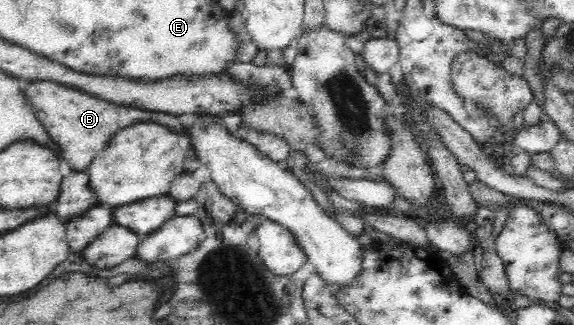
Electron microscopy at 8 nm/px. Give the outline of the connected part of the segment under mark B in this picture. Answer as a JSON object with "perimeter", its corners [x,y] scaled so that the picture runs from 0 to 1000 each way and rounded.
{"perimeter":[[[52,252],[42,274],[42,292],[71,388],[98,446],[103,483],[124,514],[127,529],[141,529],[145,514],[159,508],[162,486],[176,458],[183,458],[183,446],[200,403],[235,378],[263,375],[284,385],[310,415],[328,418],[328,400],[347,363],[345,351],[298,354],[239,329],[209,326],[99,252]]]}

